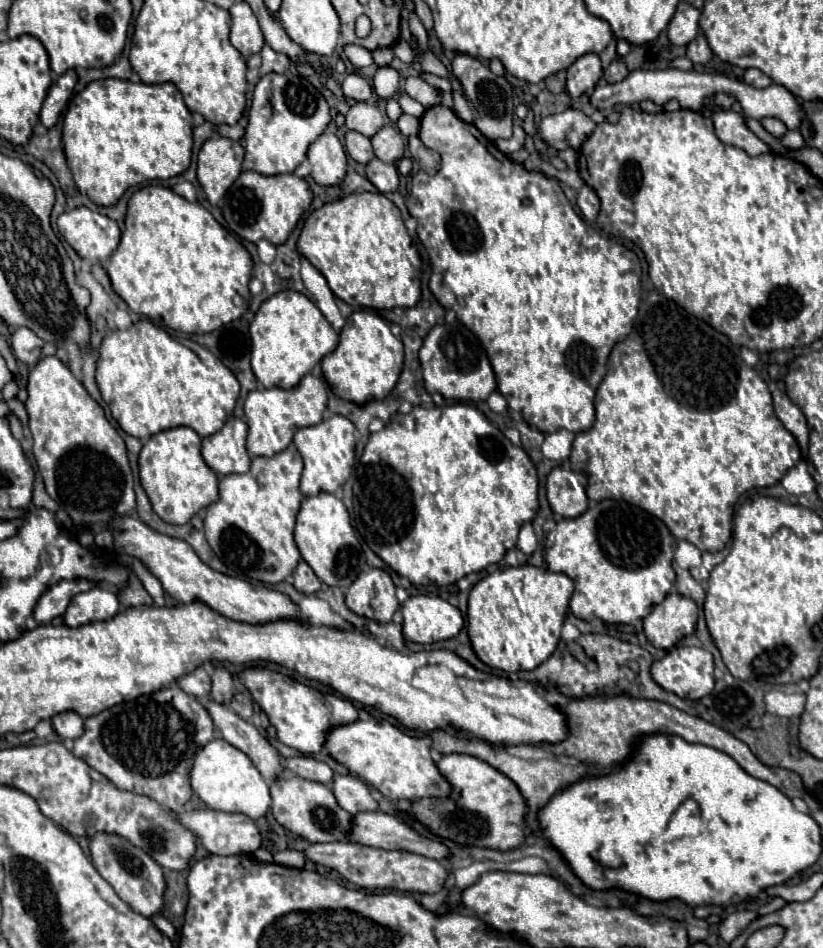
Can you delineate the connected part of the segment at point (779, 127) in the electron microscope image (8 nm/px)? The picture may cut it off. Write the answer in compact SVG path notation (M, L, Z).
M764 117L762 121L760 121L762 125L764 125L764 129L767 132L772 133L772 135L782 135L784 131L787 131L787 127L782 121L778 121L778 119L772 119L772 117Z

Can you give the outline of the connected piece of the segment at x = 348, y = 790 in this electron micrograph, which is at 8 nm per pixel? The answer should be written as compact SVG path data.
M334 775L330 789L342 809L348 813L358 813L358 811L376 811L378 803L372 799L368 785L360 781L358 777L352 775Z

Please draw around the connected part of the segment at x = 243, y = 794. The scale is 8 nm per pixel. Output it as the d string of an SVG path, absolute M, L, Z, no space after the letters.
M212 739L196 753L194 765L190 769L190 783L192 791L214 811L244 813L250 819L258 821L270 809L270 793L264 777L248 759L248 755L224 739Z

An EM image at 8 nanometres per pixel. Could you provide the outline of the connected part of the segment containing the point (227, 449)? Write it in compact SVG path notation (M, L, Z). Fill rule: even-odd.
M228 419L226 425L202 439L202 457L206 465L218 475L246 473L250 469L250 455L246 451L248 427L242 419Z

